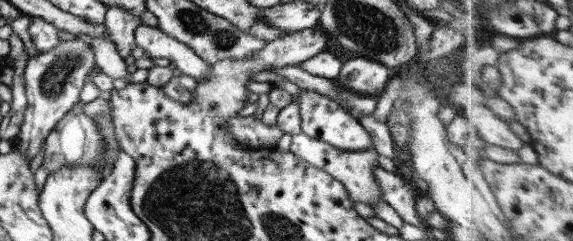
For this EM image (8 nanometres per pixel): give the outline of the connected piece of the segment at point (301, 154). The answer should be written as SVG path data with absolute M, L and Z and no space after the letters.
M303 132L292 135L291 140L290 151L305 162L312 164L311 166L327 172L329 176L342 182L352 201L364 202L368 205L380 202L380 195L383 195L382 190L378 180L373 176L373 171L379 166L378 152L374 147L362 151L344 151L322 140L311 138Z

